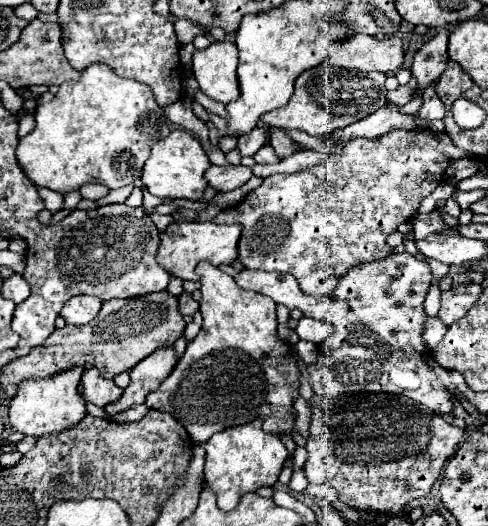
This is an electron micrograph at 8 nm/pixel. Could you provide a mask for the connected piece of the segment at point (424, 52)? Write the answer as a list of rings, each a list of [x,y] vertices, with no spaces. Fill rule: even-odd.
[[[440,32],[438,36],[434,36],[432,40],[428,40],[416,52],[414,62],[412,62],[412,76],[418,80],[416,90],[414,90],[414,96],[420,90],[428,88],[444,72],[446,62],[448,62],[446,46],[448,46],[448,32]]]

